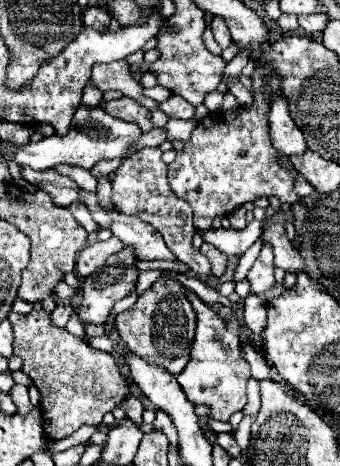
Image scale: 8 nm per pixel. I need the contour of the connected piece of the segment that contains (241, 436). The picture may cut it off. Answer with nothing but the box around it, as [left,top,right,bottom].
[235,416,255,450]

